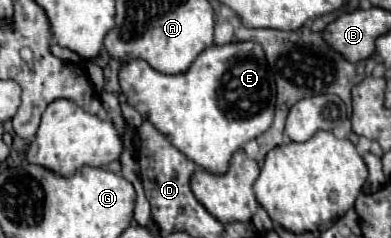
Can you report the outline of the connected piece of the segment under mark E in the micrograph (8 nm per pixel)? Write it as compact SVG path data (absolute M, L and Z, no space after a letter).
M254 41L212 45L180 75L162 75L146 61L136 59L122 65L118 77L128 105L208 173L224 175L234 151L272 125L276 101L274 75L262 47Z

